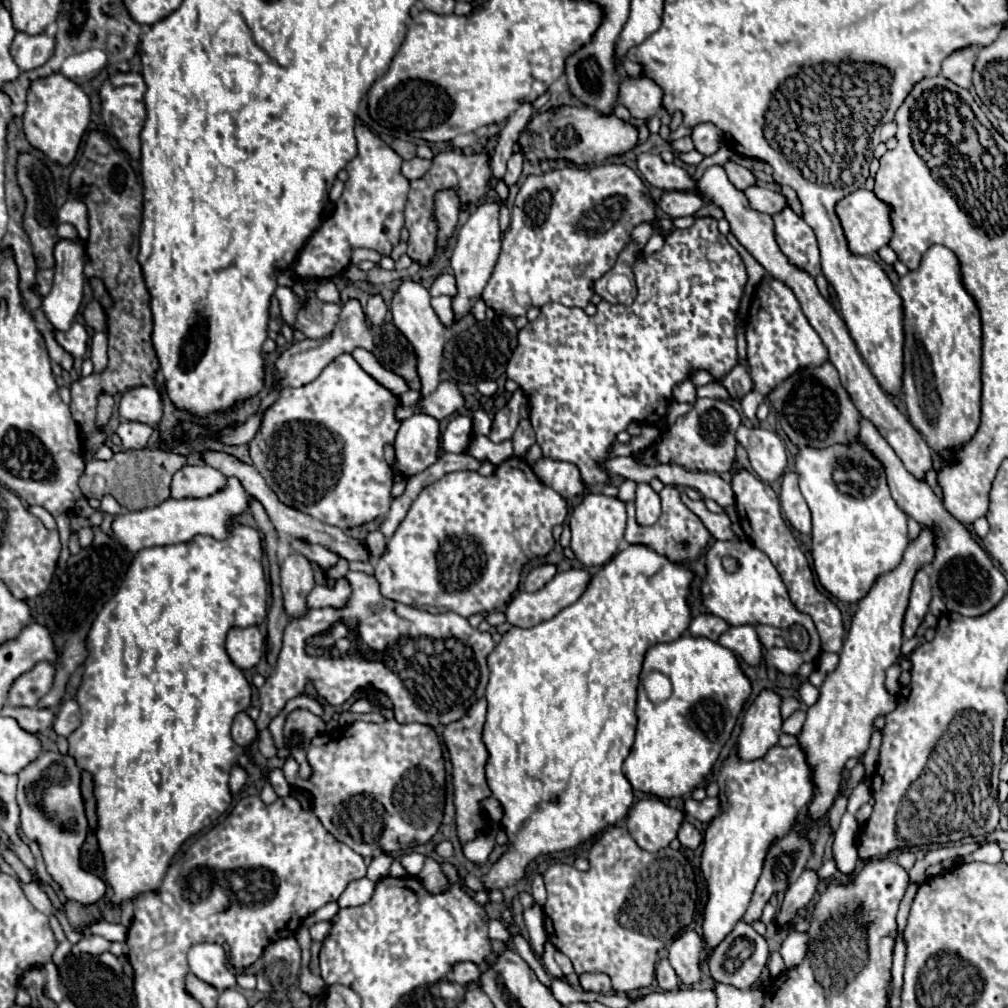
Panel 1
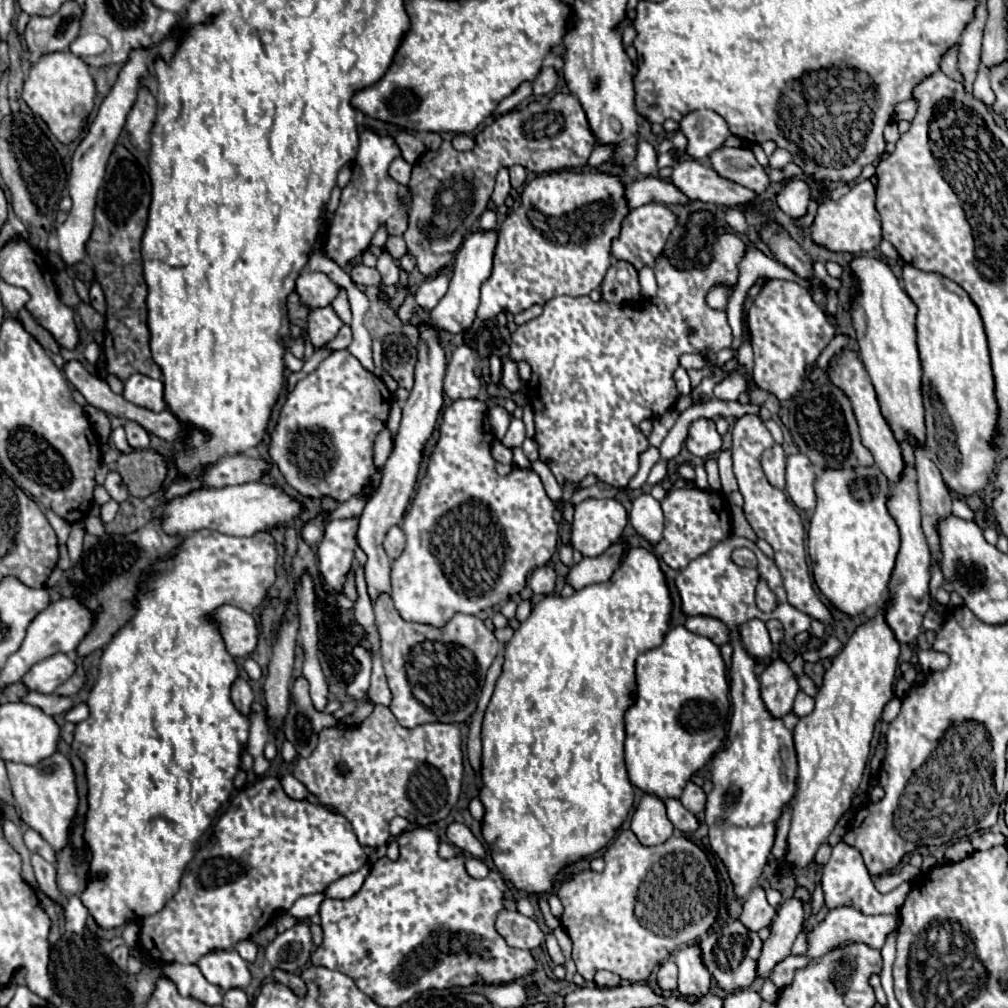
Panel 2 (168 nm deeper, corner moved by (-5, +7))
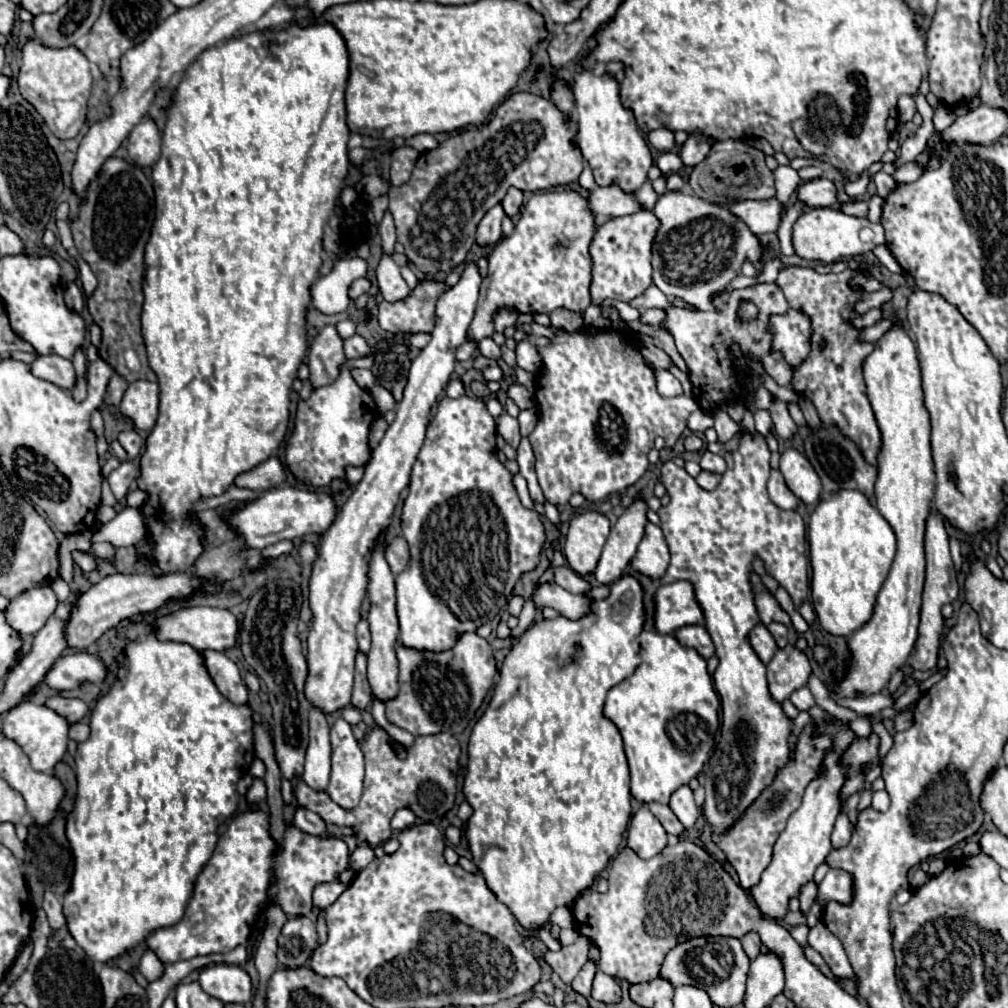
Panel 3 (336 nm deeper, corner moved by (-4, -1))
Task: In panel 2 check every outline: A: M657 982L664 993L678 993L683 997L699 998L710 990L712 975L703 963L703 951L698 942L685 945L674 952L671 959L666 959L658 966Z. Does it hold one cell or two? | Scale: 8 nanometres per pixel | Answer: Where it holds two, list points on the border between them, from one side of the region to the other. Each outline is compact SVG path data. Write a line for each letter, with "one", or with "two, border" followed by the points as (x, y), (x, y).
A: two, border (672, 958), (677, 967), (677, 992)

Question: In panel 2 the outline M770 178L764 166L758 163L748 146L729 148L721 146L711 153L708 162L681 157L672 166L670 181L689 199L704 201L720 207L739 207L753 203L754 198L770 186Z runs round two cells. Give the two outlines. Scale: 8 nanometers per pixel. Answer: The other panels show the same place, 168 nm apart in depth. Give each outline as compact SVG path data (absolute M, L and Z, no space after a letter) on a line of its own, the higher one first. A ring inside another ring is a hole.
M721 146L711 153L708 162L719 176L743 185L757 195L770 186L770 178L764 166L758 163L748 146L739 148Z
M685 156L672 166L670 181L693 201L725 208L749 205L757 196L751 189L719 176L709 162Z

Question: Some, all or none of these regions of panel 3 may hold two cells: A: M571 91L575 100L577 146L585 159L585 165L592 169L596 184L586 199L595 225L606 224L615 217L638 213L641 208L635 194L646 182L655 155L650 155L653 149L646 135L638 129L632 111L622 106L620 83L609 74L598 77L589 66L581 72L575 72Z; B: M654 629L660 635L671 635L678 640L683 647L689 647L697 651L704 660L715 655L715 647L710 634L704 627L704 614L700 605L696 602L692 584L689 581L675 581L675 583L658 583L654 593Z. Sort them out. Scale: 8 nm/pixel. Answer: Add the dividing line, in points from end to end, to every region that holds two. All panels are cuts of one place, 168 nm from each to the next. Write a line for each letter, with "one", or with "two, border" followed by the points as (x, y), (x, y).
A: two, border (596, 185), (608, 186), (616, 183), (625, 192), (634, 194)
B: two, border (703, 626), (701, 624), (685, 624), (673, 634)

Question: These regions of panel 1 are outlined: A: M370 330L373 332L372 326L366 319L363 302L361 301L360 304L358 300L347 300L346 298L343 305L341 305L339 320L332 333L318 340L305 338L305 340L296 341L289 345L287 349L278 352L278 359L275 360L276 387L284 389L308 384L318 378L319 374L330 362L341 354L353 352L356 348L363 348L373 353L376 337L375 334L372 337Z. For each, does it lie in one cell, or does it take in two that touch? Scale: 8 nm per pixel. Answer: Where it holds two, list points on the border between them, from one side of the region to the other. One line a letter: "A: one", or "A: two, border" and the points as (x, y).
A: one

